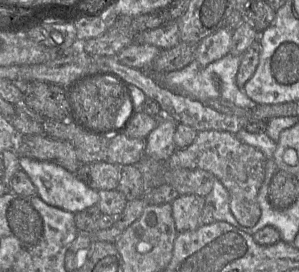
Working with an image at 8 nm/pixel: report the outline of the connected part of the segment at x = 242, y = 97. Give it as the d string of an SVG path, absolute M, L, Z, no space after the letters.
M228 53L204 68L202 68L196 60L193 60L181 70L166 74L152 74L152 78L173 93L179 93L201 103L221 98L240 108L252 109L257 106L257 103L251 100L245 94L244 90L241 90L236 84L236 75L240 61L241 56L234 56Z

